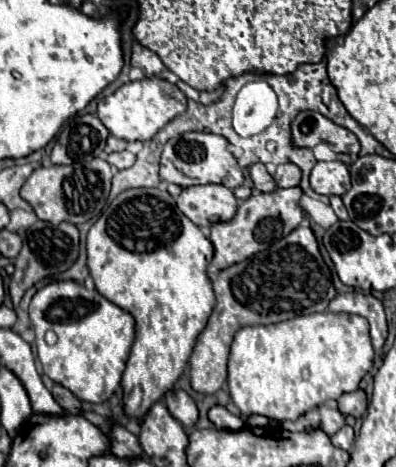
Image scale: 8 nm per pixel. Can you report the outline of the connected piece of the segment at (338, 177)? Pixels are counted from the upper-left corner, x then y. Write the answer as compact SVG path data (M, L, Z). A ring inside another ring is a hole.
M319 161L311 171L311 187L319 195L343 195L351 189L349 169L341 161Z

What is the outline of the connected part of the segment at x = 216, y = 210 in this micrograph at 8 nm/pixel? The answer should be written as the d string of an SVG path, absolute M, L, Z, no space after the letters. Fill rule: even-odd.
M195 185L181 191L177 207L197 225L209 227L217 221L229 221L237 213L237 199L223 185Z

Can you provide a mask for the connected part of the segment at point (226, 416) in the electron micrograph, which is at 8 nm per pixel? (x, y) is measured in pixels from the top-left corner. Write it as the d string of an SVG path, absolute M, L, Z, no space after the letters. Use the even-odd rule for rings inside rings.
M215 405L215 407L209 411L209 419L211 419L211 423L213 423L217 429L239 431L239 429L245 427L245 421L243 421L239 415L227 411L227 409L221 407L221 405Z

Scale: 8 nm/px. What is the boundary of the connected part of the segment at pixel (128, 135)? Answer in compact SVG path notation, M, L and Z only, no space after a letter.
M141 79L121 85L113 95L99 101L97 117L117 139L133 141L149 141L165 123L173 117L181 115L187 109L187 97L173 85L163 79Z

